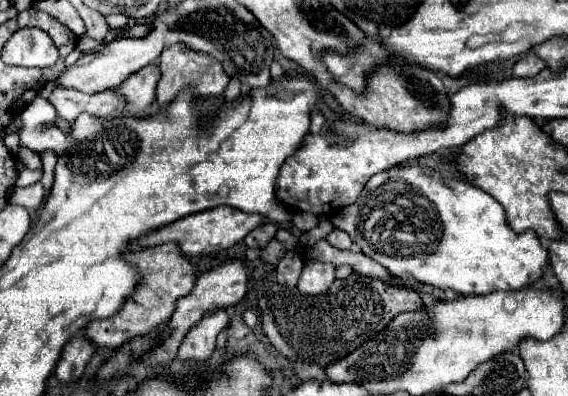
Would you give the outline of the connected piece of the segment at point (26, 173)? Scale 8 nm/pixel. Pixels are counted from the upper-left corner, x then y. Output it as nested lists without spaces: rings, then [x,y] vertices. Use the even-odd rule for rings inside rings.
[[[21,169],[19,171],[19,177],[17,177],[17,187],[27,187],[27,185],[33,185],[41,179],[41,173],[39,171],[31,171],[31,169]]]

